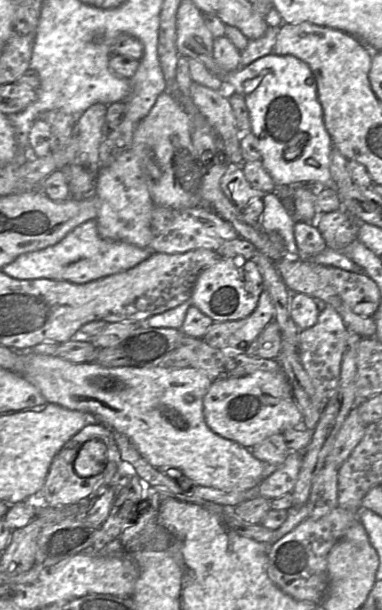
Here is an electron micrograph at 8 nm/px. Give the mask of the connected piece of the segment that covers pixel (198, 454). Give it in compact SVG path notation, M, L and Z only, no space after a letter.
M20 352L26 356L26 370L21 375L35 385L48 402L89 413L97 423L124 434L150 465L164 473L169 468L175 468L197 485L225 492L241 492L259 485L273 468L277 468L256 459L250 449L210 430L204 418L203 399L213 381L196 368L167 368L161 365L108 368L96 362L76 364L58 356Z

